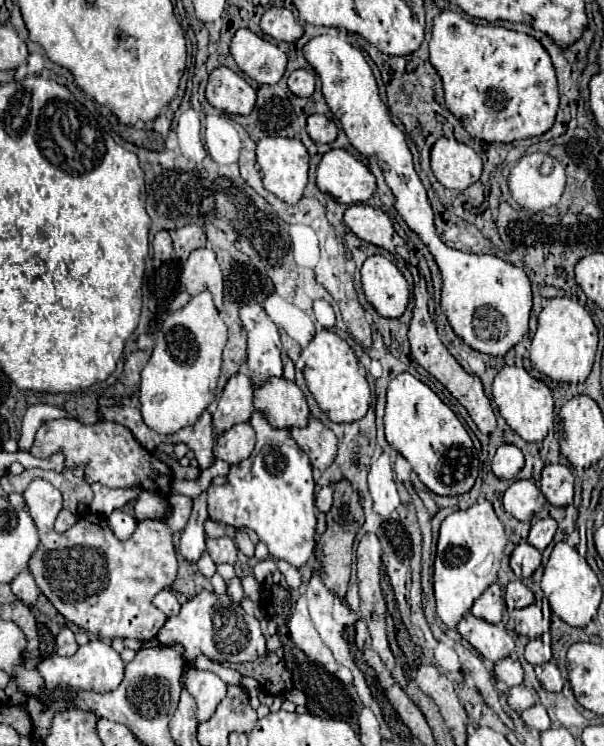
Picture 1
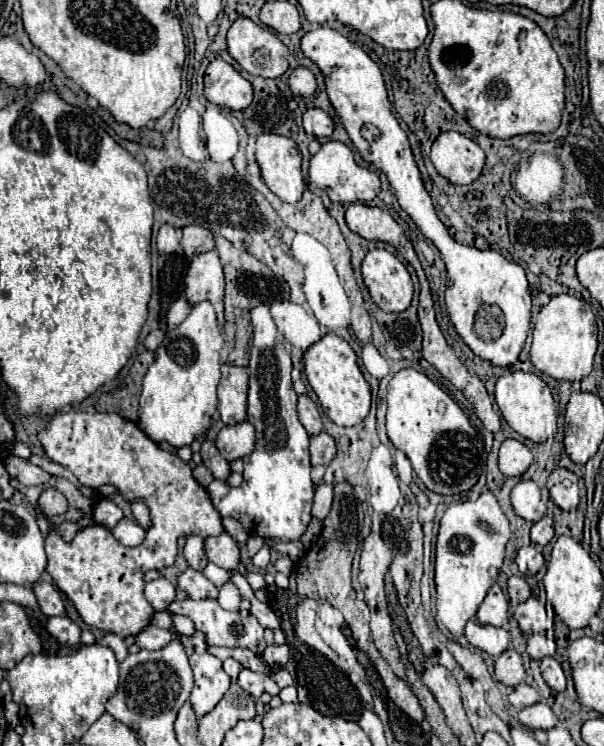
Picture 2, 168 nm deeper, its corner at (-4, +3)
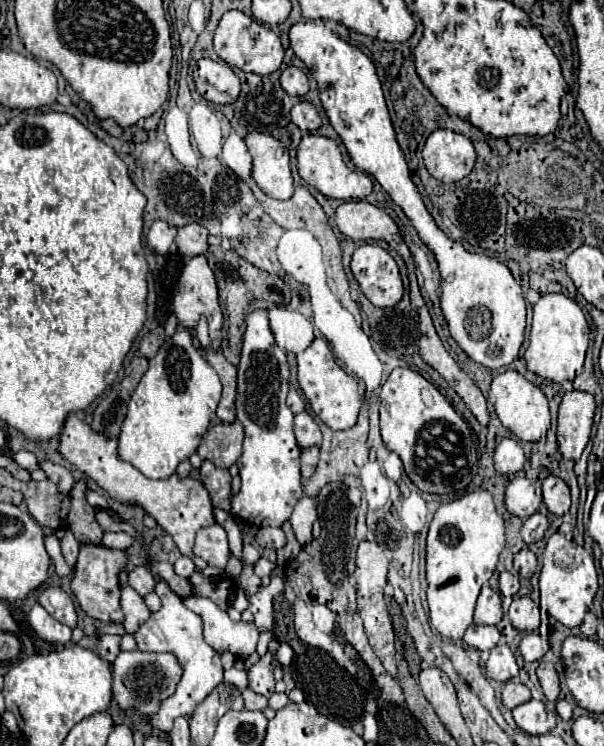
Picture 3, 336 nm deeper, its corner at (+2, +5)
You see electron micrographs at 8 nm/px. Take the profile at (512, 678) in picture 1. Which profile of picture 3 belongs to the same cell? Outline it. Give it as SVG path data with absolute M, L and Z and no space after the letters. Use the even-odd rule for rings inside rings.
M506 643L496 645L490 651L490 657L486 661L486 675L494 681L510 681L518 675L518 665L516 665L516 657L510 651L510 647Z

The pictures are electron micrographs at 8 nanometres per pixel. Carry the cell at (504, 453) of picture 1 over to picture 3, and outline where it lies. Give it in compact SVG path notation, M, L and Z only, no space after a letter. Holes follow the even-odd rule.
M506 437L496 445L496 451L494 451L496 471L500 471L504 475L514 475L514 473L522 471L524 463L526 463L526 455L524 455L522 445L516 439Z

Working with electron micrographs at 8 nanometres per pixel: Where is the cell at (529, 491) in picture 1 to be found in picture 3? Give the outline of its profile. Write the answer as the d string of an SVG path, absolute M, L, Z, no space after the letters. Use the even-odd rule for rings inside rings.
M516 477L508 483L504 502L506 509L520 519L528 519L540 507L540 501L534 495L534 487L526 477Z

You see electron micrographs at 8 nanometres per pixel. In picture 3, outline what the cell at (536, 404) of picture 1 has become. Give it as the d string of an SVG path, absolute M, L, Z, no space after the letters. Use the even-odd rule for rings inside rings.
M518 371L498 373L492 379L490 397L492 397L492 403L496 407L496 415L502 421L502 425L506 429L510 429L518 439L522 439L522 441L540 441L542 437L546 437L546 431L550 429L548 399L546 399L546 395L542 393L540 387L530 383Z

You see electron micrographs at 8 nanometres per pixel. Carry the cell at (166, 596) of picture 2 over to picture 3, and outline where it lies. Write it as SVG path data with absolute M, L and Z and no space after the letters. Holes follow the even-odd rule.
M136 567L128 579L128 585L134 587L138 591L138 595L142 595L142 597L154 591L154 583L156 583L156 579L148 567Z

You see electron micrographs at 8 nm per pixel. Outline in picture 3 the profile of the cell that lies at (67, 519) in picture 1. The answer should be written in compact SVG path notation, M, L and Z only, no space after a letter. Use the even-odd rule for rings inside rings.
M66 529L66 533L64 533L64 537L60 539L60 545L62 545L62 553L64 553L64 559L66 559L66 563L68 565L74 565L76 563L76 557L78 557L78 541L76 541L76 537Z

